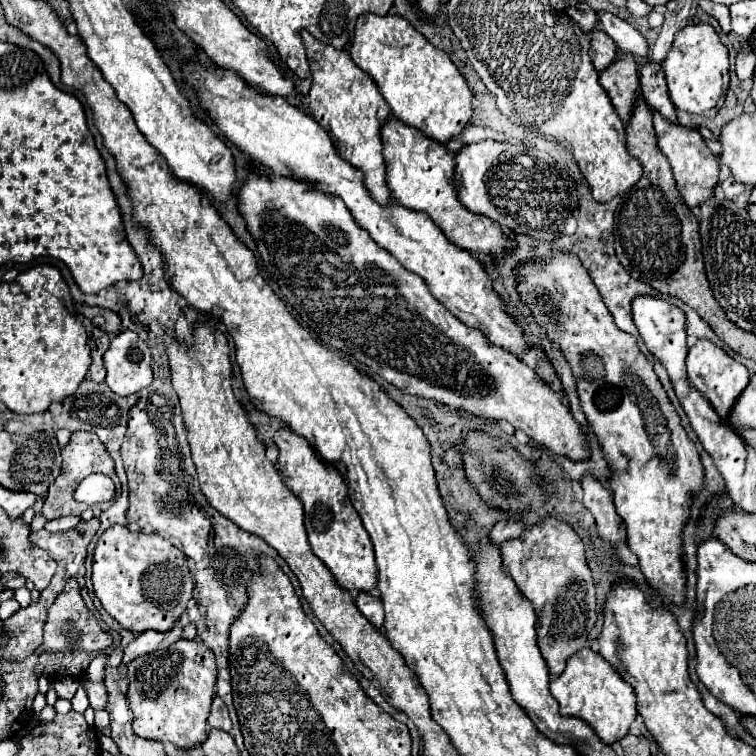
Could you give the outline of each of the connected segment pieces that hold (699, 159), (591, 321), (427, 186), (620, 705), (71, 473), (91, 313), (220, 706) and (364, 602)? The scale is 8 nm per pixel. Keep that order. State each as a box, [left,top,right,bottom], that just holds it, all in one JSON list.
[[653,112,720,210],[516,250,704,604],[380,116,510,256],[550,648,638,744],[44,432,120,520],[78,306,122,336],[208,694,232,732],[356,592,384,628]]

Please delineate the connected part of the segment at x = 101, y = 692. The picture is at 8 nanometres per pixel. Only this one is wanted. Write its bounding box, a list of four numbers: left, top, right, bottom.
[84,682,106,710]

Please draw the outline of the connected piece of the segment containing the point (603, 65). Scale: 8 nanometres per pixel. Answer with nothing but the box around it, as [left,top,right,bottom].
[590,30,618,72]

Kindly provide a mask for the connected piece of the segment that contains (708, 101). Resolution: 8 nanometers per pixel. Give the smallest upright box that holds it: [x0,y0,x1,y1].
[662,24,728,114]

